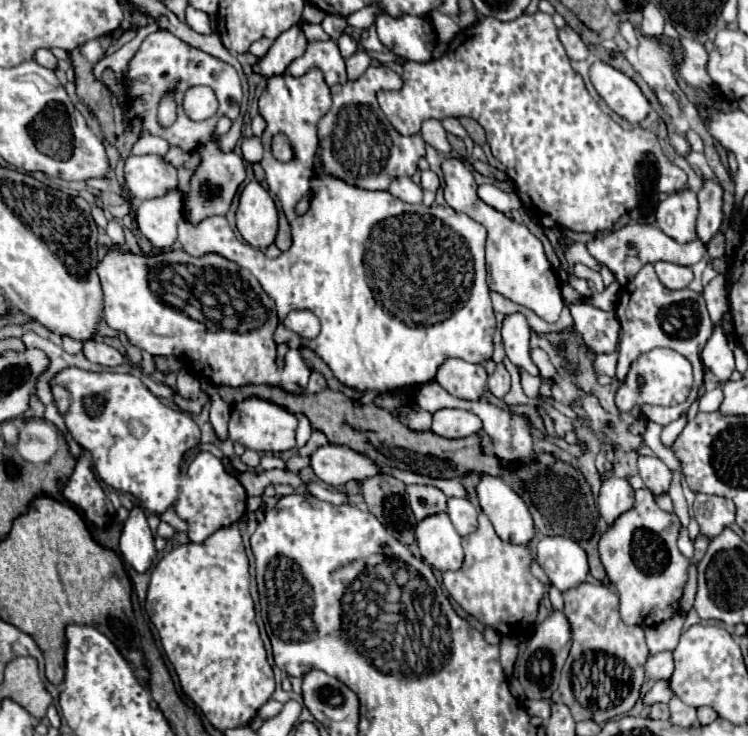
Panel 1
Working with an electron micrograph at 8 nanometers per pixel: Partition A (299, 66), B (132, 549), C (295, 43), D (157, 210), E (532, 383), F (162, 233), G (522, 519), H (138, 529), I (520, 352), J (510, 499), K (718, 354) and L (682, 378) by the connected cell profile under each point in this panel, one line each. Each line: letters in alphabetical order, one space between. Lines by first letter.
A
B H
C
D F
E
G J
I
K
L

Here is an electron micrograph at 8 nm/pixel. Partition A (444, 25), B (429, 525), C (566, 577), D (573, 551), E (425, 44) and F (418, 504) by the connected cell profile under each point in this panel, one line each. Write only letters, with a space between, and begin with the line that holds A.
A
B
C D
E
F

